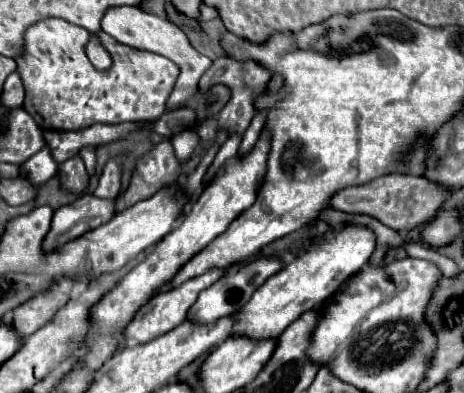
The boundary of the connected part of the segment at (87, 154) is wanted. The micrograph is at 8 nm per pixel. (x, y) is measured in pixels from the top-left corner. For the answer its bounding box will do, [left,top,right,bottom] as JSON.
[79,146,96,175]

